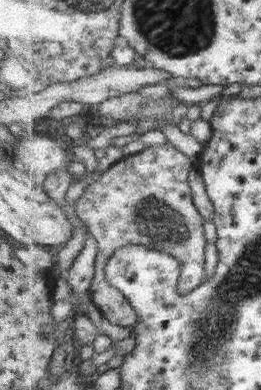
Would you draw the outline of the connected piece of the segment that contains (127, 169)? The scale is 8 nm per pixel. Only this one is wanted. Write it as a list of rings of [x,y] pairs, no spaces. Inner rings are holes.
[[[172,144],[152,145],[138,153],[120,157],[91,183],[74,204],[74,214],[84,222],[87,232],[96,238],[99,251],[94,264],[94,278],[87,294],[98,305],[104,316],[118,326],[137,323],[137,312],[130,301],[119,295],[117,288],[107,279],[106,265],[119,248],[130,244],[143,244],[175,257],[180,266],[177,290],[188,294],[204,283],[206,266],[205,216],[192,202],[190,173],[192,160],[176,150]]]

